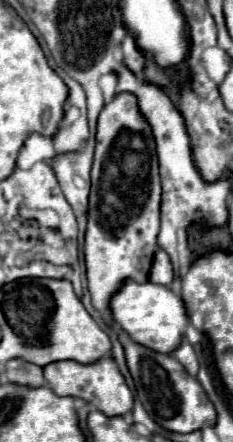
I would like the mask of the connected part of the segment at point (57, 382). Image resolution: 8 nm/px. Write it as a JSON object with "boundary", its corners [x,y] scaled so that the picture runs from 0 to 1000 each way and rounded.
{"boundary":[[[442,808],[408,826],[339,826],[330,817],[245,817],[236,826],[185,830],[210,880],[253,898],[330,898],[442,930],[459,943],[536,943],[571,930],[571,889],[545,876],[485,808]]]}

